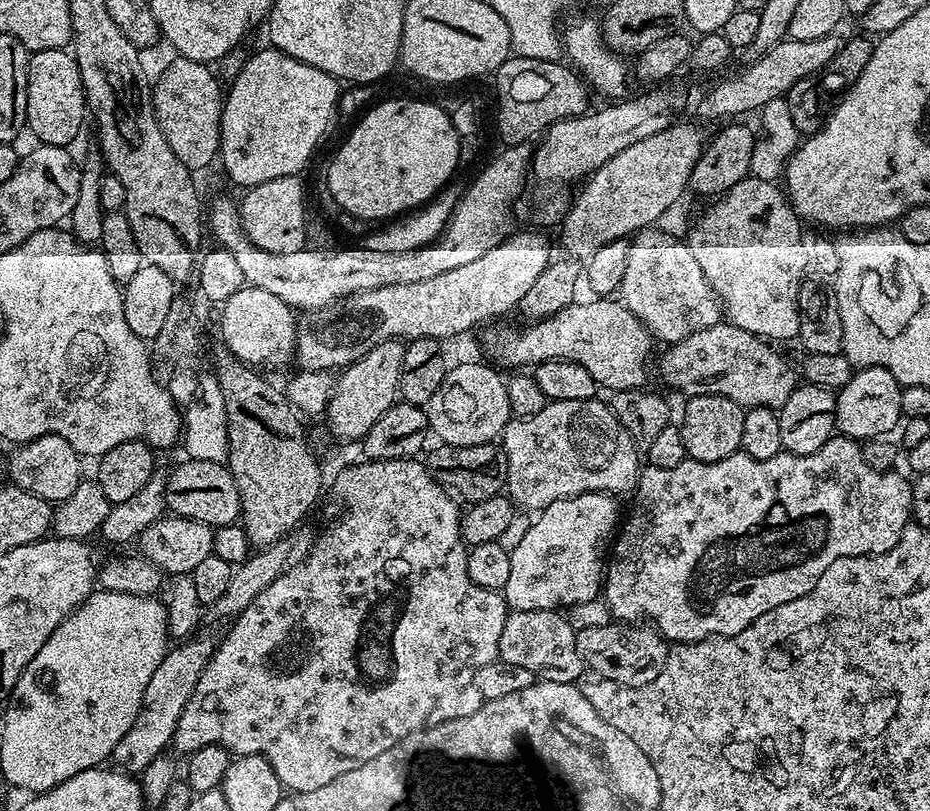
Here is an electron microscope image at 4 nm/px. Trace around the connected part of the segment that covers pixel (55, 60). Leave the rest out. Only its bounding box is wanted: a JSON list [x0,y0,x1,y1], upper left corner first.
[26,48,86,148]

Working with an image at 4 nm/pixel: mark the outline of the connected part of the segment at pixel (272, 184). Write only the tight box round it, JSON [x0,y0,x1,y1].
[239,175,306,254]

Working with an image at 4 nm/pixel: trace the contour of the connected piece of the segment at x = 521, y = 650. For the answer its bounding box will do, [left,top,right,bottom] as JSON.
[499,610,586,686]

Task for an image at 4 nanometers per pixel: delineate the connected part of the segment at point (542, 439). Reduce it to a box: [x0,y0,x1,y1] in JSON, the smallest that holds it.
[502,398,642,510]

